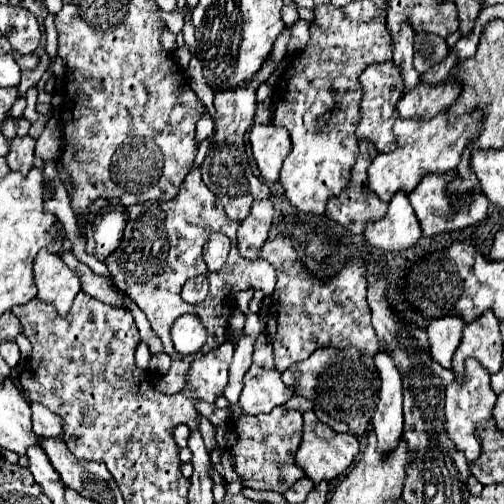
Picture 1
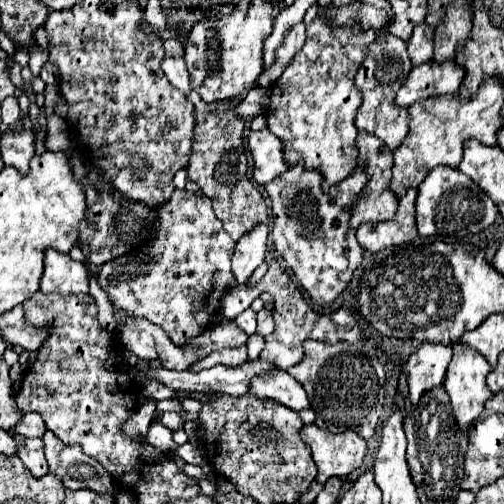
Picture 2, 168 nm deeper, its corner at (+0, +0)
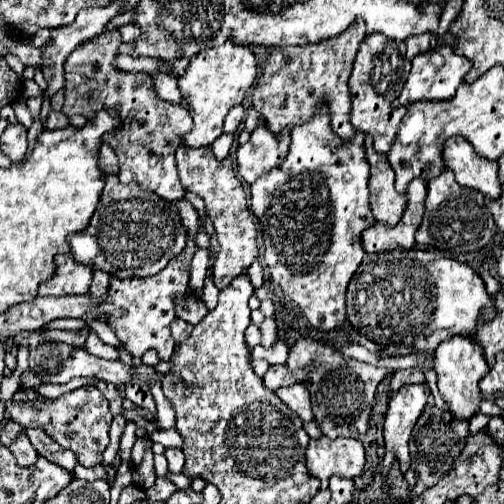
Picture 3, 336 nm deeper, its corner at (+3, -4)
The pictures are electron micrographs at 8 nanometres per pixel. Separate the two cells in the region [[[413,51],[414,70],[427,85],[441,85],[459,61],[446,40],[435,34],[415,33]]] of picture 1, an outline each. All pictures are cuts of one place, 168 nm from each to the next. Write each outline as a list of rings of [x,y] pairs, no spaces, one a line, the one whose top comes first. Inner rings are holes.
[[[415,33],[413,51],[414,70],[422,75],[432,66],[444,61],[445,56],[448,56],[449,46],[438,35]]]
[[[449,49],[448,56],[445,56],[444,61],[439,62],[432,68],[428,69],[420,76],[421,81],[427,82],[427,85],[441,85],[450,76],[452,67],[456,65],[459,58],[453,49]]]

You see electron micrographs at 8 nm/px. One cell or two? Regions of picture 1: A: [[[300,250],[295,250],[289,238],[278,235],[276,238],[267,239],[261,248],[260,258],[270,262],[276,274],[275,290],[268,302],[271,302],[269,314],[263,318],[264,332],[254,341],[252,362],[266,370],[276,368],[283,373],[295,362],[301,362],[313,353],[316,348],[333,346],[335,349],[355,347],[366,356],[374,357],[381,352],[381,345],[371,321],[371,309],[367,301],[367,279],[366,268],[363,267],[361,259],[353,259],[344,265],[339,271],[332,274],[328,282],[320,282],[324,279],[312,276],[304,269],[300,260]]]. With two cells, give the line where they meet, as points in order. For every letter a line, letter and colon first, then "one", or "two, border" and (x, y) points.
A: two, border (264, 331), (272, 347), (273, 365), (275, 367)

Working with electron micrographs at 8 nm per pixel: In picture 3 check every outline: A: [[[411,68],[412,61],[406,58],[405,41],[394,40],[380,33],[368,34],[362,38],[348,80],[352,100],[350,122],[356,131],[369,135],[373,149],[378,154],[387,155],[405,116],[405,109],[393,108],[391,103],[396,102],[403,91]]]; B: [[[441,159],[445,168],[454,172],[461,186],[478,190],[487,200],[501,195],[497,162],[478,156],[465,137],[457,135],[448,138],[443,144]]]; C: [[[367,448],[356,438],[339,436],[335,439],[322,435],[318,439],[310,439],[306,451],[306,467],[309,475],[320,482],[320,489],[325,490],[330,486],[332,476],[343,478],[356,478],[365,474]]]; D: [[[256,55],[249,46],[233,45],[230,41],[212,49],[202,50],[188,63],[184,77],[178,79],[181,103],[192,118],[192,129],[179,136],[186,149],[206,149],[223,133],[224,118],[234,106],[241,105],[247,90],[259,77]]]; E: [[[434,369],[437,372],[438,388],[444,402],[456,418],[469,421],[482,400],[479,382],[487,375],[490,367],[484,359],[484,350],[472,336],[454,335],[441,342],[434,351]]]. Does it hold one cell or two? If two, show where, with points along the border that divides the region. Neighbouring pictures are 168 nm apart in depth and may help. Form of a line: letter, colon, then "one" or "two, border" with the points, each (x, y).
A: one
B: one
C: one
D: one
E: one

